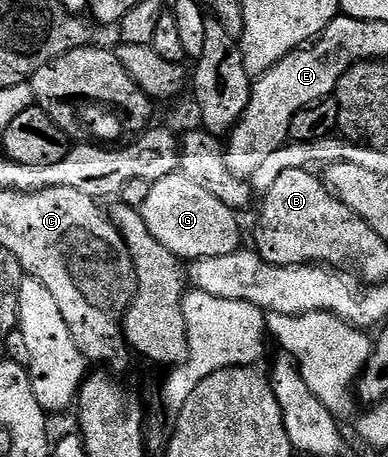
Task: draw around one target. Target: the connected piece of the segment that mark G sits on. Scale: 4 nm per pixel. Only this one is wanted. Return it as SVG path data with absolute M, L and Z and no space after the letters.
M177 171L174 175L166 175L166 179L151 182L147 189L144 205L139 206L142 219L146 219L150 235L175 257L191 263L203 257L230 255L241 248L237 210L226 207L222 199L209 195L203 187L197 187L184 173Z

